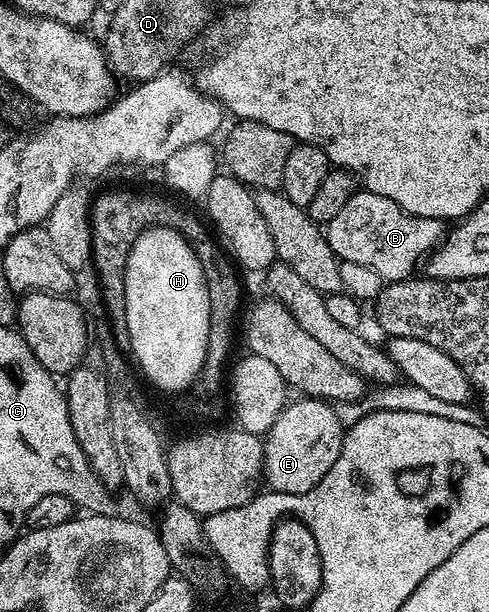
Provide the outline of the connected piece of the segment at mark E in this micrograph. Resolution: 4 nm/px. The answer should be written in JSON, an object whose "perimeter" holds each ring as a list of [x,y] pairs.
{"perimeter":[[[311,397],[297,400],[297,403],[289,402],[285,406],[267,435],[263,436],[264,483],[273,491],[291,495],[301,495],[314,489],[314,485],[330,473],[330,465],[338,461],[346,430],[338,421],[333,404]]]}

